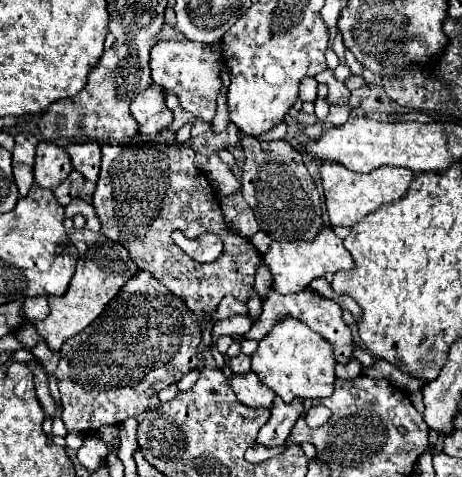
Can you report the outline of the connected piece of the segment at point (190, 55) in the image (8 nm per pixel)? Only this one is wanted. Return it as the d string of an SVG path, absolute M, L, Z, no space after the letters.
M158 42L150 54L150 68L154 70L154 84L170 94L176 94L180 106L194 116L212 122L216 112L216 98L220 94L220 56L210 46L200 42Z

